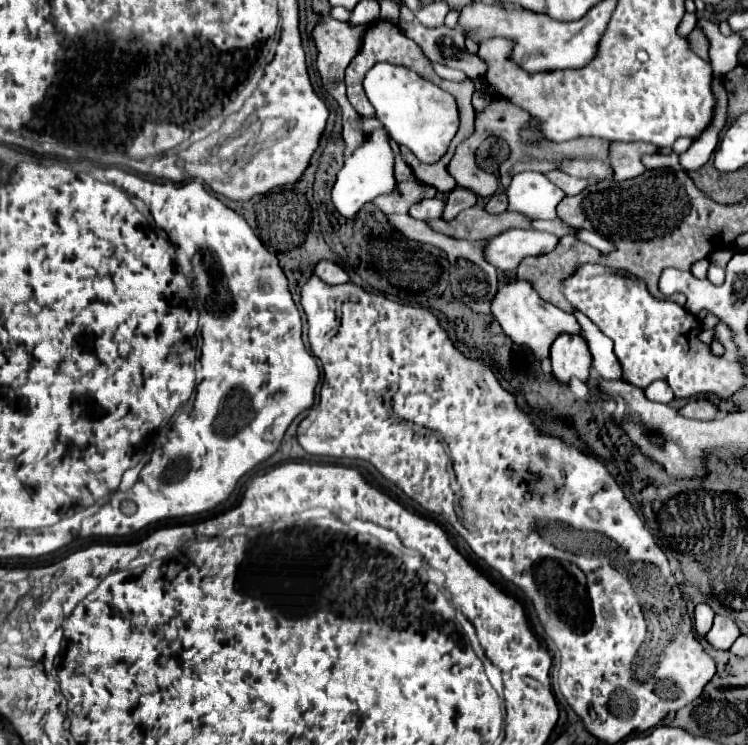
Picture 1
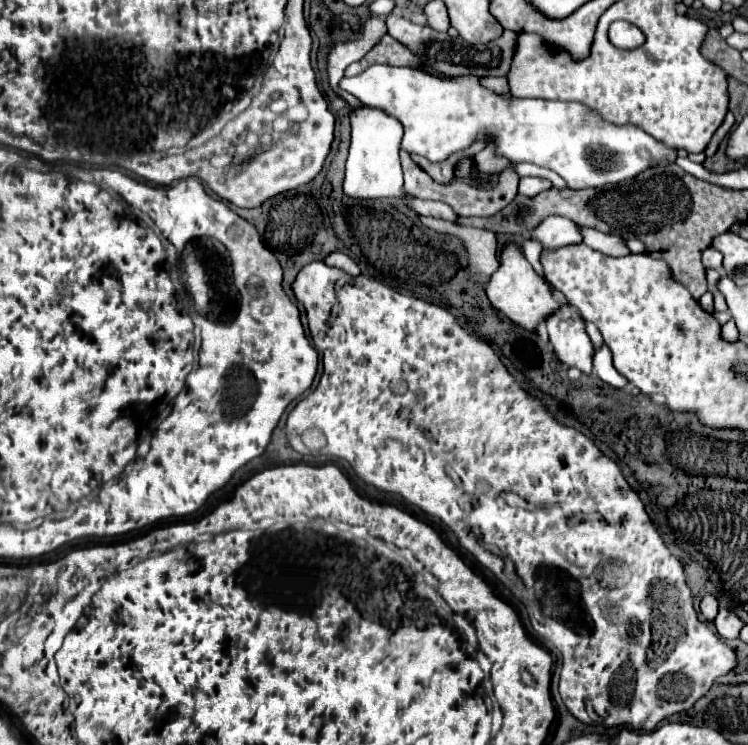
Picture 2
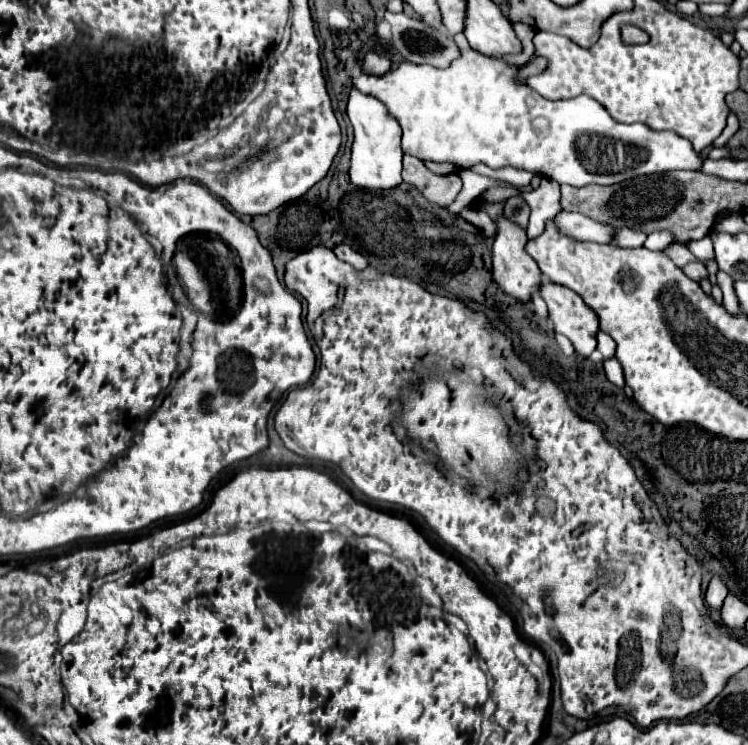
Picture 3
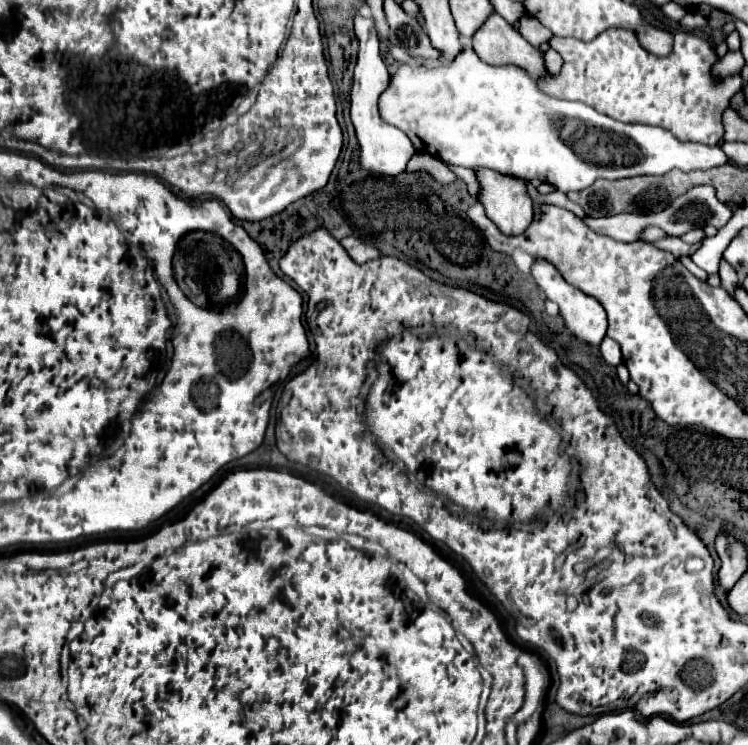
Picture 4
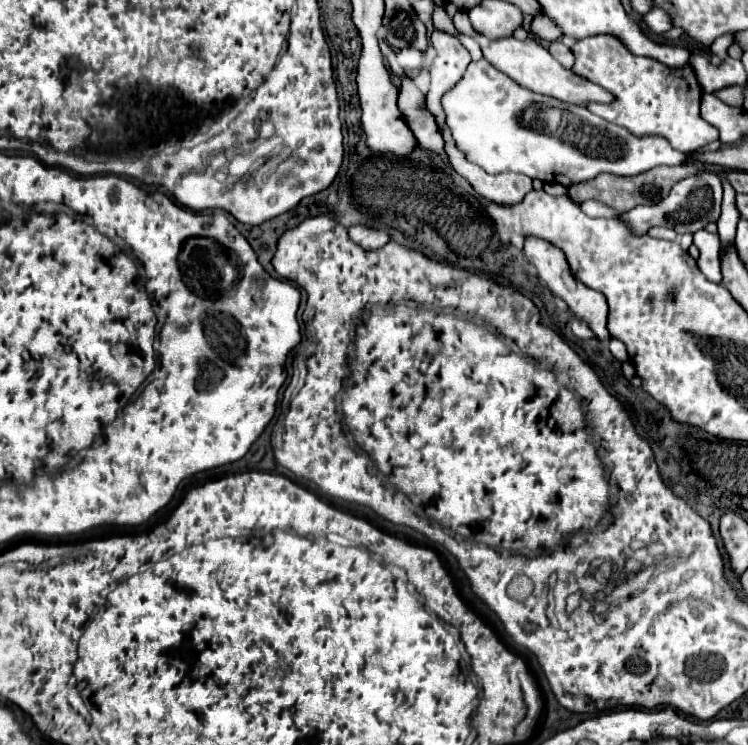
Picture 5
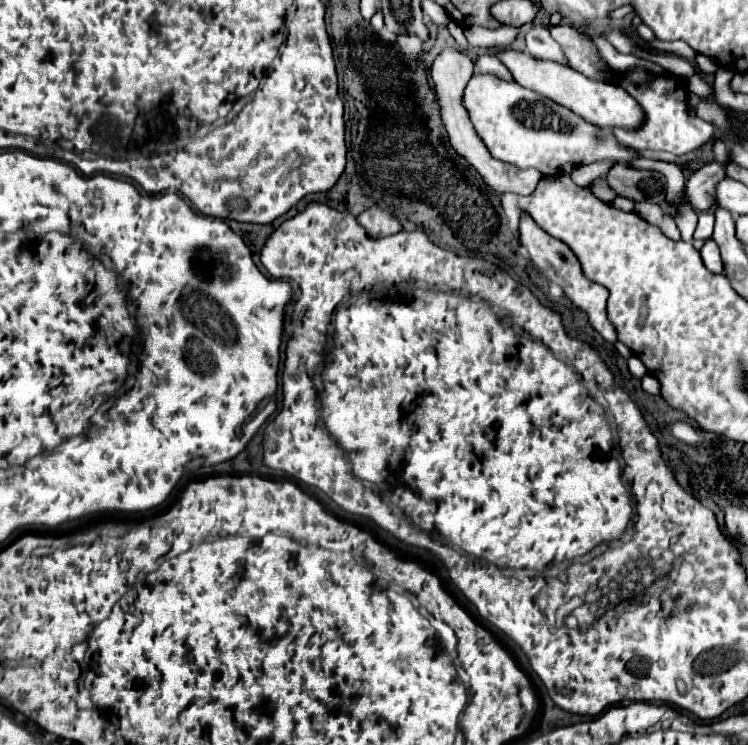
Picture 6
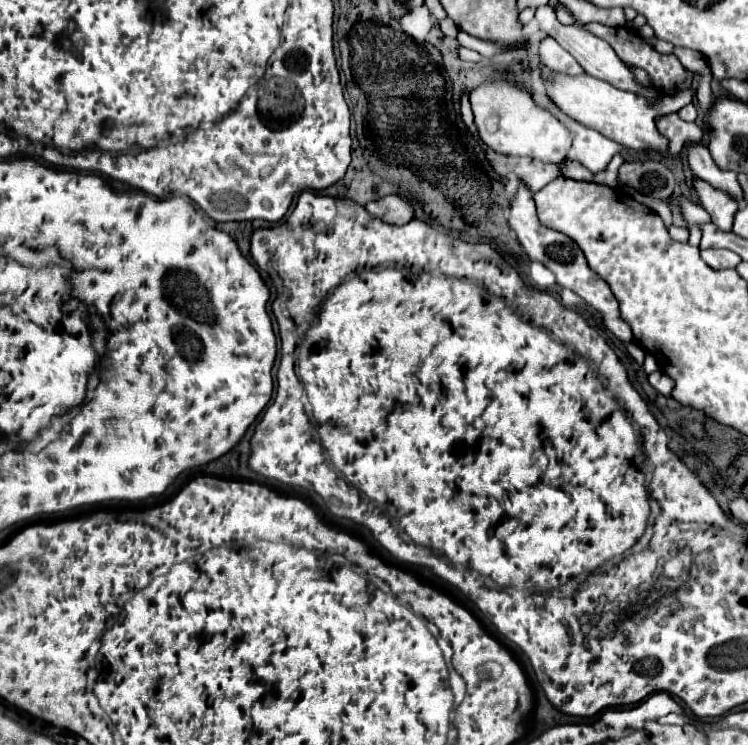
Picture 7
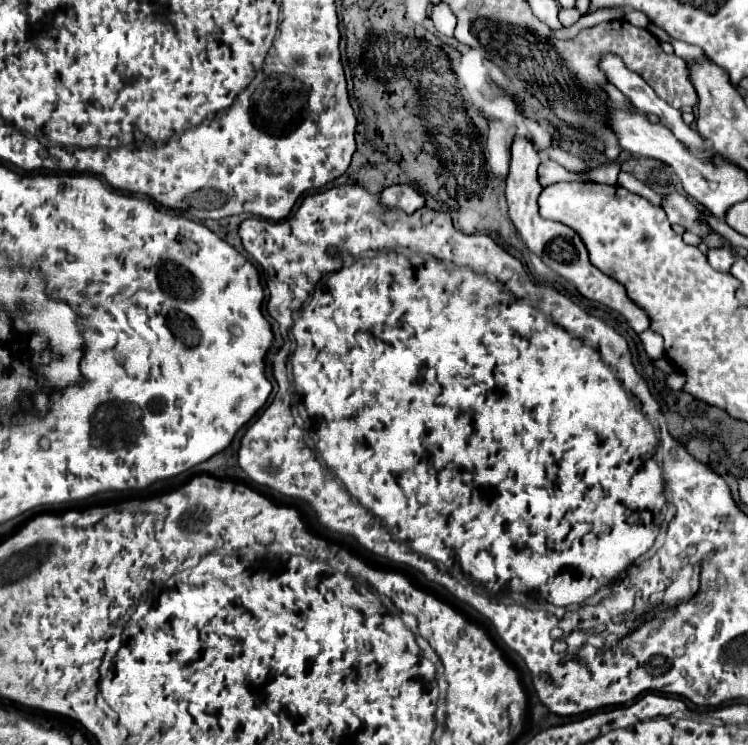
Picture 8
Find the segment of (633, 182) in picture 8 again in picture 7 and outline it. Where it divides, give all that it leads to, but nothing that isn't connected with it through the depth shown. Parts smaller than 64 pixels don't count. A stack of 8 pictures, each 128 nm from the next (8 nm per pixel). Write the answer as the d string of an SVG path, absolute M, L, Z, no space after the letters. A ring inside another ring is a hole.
M682 200L682 214L684 214L684 218L690 222L690 224L706 224L706 222L710 222L710 214L704 210L704 208L700 208L700 206L696 206L696 204L692 204L690 200Z

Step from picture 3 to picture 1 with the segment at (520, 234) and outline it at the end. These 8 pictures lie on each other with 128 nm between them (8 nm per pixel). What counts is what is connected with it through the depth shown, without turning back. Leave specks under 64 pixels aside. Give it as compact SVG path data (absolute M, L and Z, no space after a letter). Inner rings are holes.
M510 276L510 280L498 288L496 298L492 300L492 314L500 322L504 334L514 344L528 348L532 352L534 360L548 358L550 346L556 340L556 336L576 334L576 330L580 330L580 324L572 314L566 314L560 308L556 308L554 304L544 302L528 282L516 280L514 276Z

